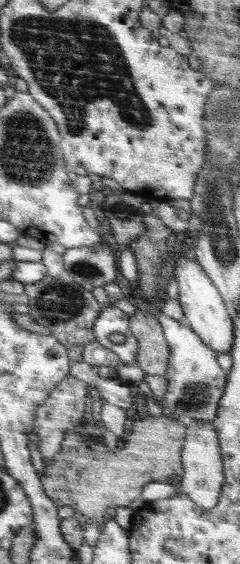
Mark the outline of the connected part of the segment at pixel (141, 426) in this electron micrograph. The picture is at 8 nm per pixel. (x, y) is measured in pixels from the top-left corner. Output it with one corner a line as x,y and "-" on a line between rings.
147,415
133,423
132,433
126,437
123,448
111,450
107,443
95,442
91,436
84,440
79,434
81,426
66,431
67,437
62,443
60,452
49,462
45,461
45,470
42,473
42,486
45,492
58,507
68,505
82,517
96,523
98,527
107,523
107,511
111,507
131,507
136,499
143,499
143,488
152,481
169,482
173,475
182,475
182,450
185,449
187,422
185,419
174,420
162,415
153,417

